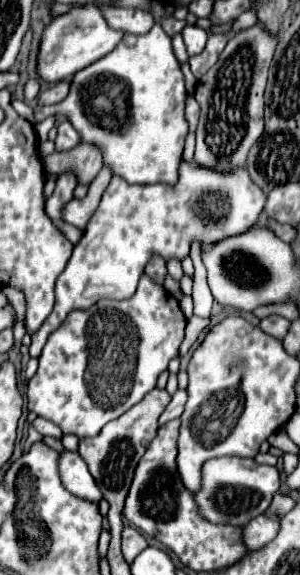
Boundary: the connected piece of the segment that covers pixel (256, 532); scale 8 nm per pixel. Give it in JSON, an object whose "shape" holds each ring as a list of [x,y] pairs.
{"shape":[[[265,514],[257,516],[255,520],[251,520],[243,532],[245,532],[245,544],[249,550],[257,550],[263,548],[269,540],[273,540],[273,536],[277,536],[279,530],[279,520],[271,520]]]}

